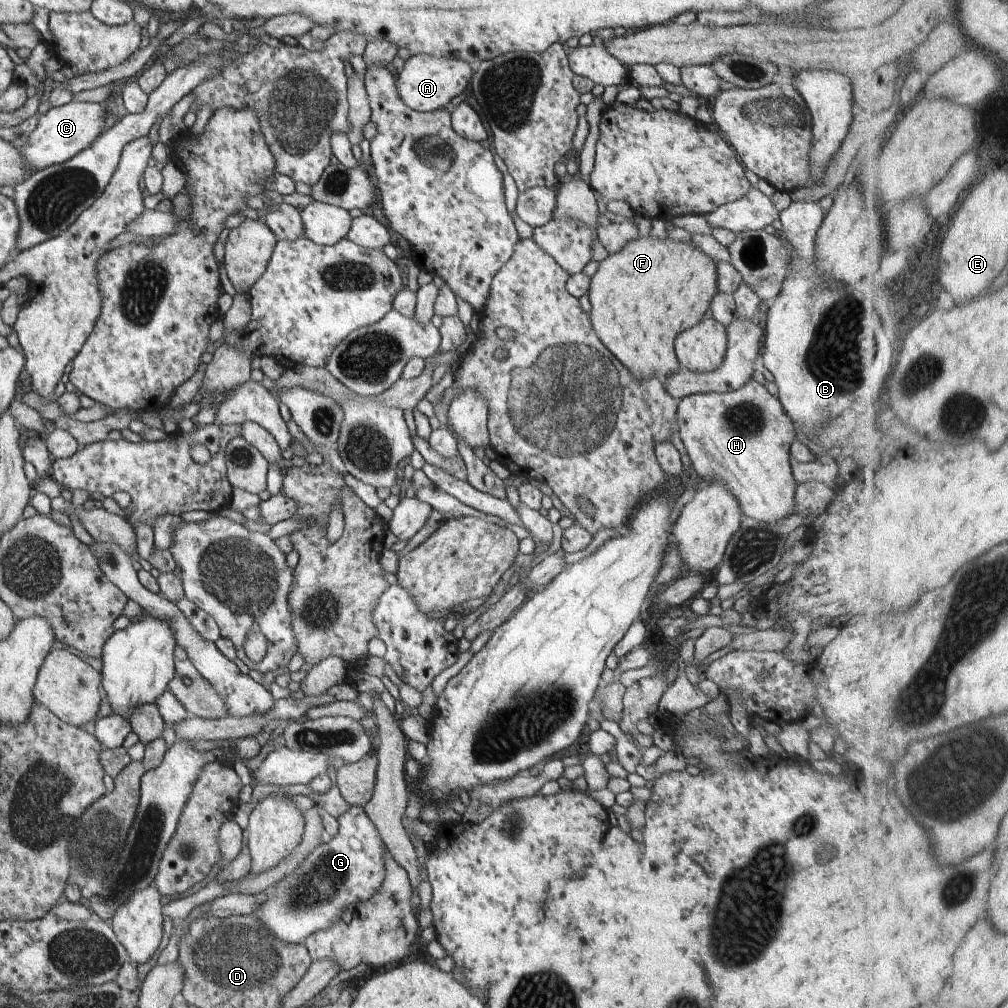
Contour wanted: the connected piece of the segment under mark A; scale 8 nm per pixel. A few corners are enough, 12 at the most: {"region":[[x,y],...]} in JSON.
{"region":[[415,55],[396,74],[408,108],[435,112],[466,90],[474,69]]}

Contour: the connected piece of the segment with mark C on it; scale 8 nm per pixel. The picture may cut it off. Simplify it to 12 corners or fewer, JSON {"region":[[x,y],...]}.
{"region":[[98,102],[38,116],[20,147],[35,173],[70,160],[107,128]]}

